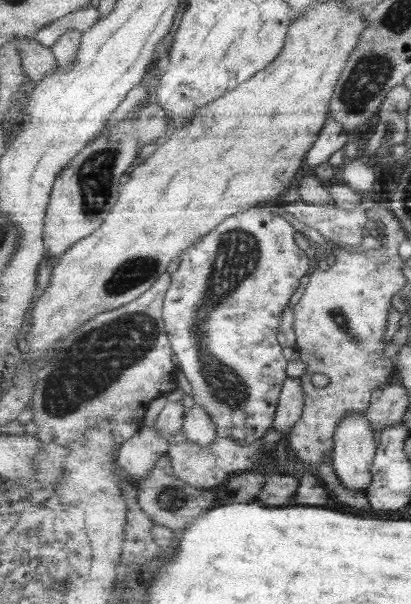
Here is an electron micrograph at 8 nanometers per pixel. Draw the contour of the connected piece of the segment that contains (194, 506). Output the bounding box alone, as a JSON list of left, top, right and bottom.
[134,453,219,534]

